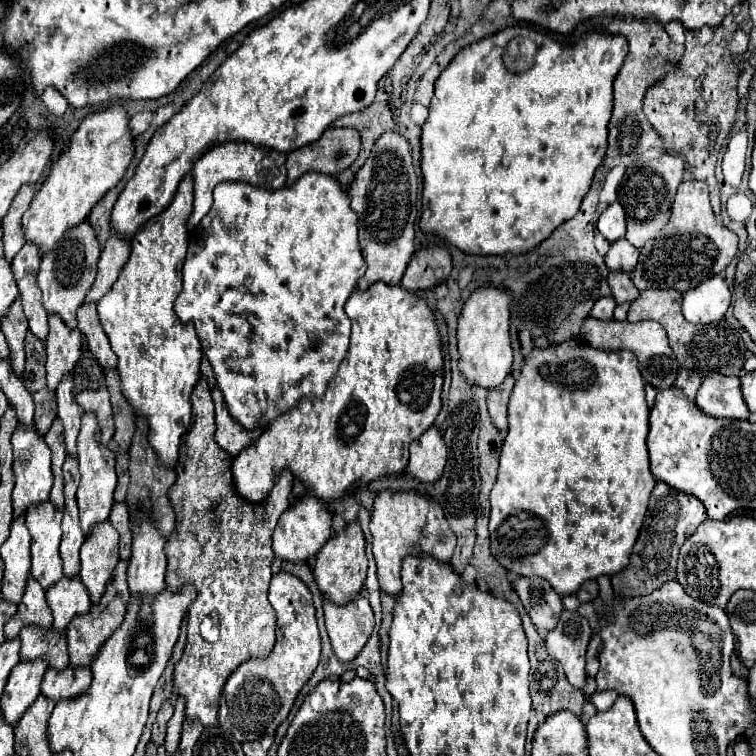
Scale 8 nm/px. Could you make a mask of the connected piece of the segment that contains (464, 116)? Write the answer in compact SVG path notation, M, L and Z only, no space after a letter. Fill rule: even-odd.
M512 25L462 48L452 58L452 62L446 66L442 76L438 76L436 90L434 90L434 96L430 102L430 114L422 126L424 192L422 192L420 228L424 232L426 230L436 232L442 240L454 244L456 248L460 248L462 252L468 252L468 254L484 254L484 256L486 254L506 254L506 252L518 254L518 252L526 252L526 250L536 248L542 240L546 240L546 236L550 236L550 232L554 232L554 228L558 228L560 224L564 224L566 220L576 216L576 212L582 204L582 198L590 190L592 176L604 160L606 146L608 146L606 140L608 140L608 122L612 116L612 84L614 84L614 78L618 74L618 68L622 66L622 62L626 58L628 40L626 40L626 44L610 44L610 36L622 36L622 34L610 34L604 28L594 28L594 30L588 30L574 44L556 44L556 40L537 32L539 48L533 66L526 72L510 74L502 62L502 52L504 52L508 42L518 33L528 34L532 40L532 37L536 35L532 30L527 30L520 25Z

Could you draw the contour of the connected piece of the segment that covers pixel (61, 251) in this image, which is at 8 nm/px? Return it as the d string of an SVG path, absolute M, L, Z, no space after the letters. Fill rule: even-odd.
M88 220L66 230L66 236L60 238L58 246L42 256L38 286L42 288L42 304L48 314L58 314L68 324L68 328L76 328L76 310L84 302L86 292L94 284L96 278L96 262L100 256L100 244L96 232Z

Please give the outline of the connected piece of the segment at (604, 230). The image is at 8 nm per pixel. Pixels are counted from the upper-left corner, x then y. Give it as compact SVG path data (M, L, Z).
M612 202L598 220L598 232L606 238L606 240L618 240L626 234L626 214L624 208L620 206L620 202Z

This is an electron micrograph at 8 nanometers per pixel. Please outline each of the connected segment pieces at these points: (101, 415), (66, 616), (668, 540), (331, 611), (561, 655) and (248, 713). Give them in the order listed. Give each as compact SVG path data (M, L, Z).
M106 388L98 390L84 390L76 396L82 410L96 412L98 424L102 428L102 444L108 444L114 434L114 418L112 418L112 406L110 406L110 394Z
M62 576L56 584L52 584L46 590L46 598L52 608L52 616L54 616L52 626L56 628L56 632L64 632L70 620L82 612L88 612L92 604L90 594L82 584L80 576L74 578Z
M658 482L650 496L650 506L644 518L642 532L634 544L634 552L630 556L630 564L620 574L612 576L614 594L622 598L634 598L642 594L654 592L664 582L676 578L676 558L680 552L680 546L686 542L686 538L704 522L708 520L704 504L684 492L678 492L670 488L664 482Z
M358 594L346 604L324 600L326 630L338 660L346 662L358 656L374 630L374 614L366 596Z
M564 610L558 626L546 634L546 648L556 658L574 688L586 686L586 648L590 642L590 626L578 612Z
M280 572L270 580L268 598L278 618L276 644L266 658L250 658L240 664L228 676L220 694L220 726L226 728L226 732L230 732L240 744L266 736L266 732L276 732L278 724L288 716L300 688L312 676L314 666L318 666L320 660L320 634L308 586L300 578Z

